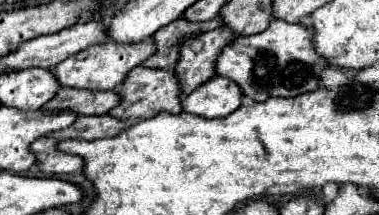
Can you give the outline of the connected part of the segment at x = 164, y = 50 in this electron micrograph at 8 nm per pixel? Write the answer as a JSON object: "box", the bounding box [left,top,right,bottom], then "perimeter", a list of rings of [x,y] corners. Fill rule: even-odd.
{"box":[140,18,220,70],"perimeter":[[[184,18],[174,20],[174,24],[168,24],[166,28],[160,28],[152,38],[156,44],[156,52],[144,60],[140,66],[144,68],[164,68],[170,70],[178,60],[178,48],[186,36],[196,36],[198,32],[208,32],[220,28],[220,20],[210,22],[188,22]]]}

